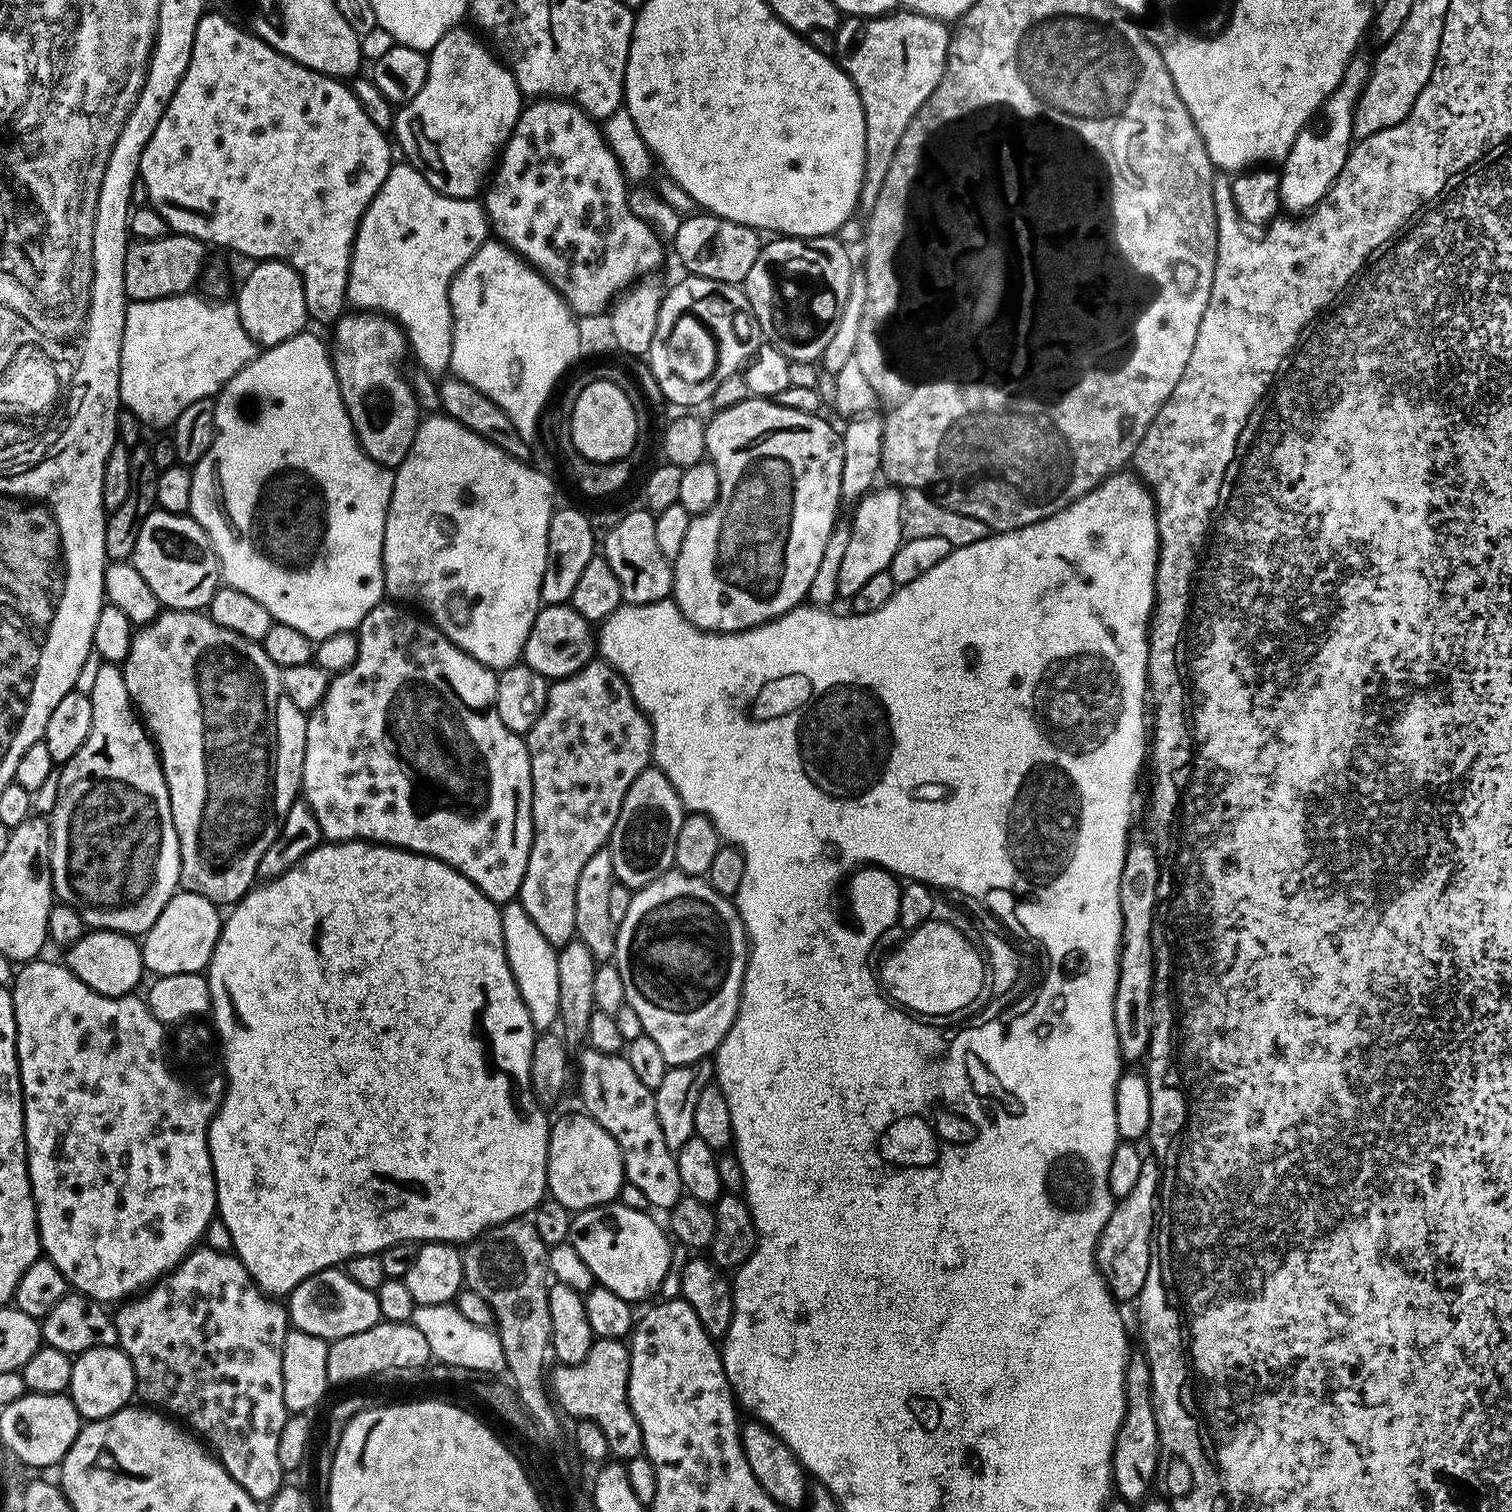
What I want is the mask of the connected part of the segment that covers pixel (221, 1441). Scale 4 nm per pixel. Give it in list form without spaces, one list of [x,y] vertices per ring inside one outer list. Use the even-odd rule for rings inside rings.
[[[197,1246],[188,1253],[186,1259],[172,1271],[161,1276],[155,1284],[147,1290],[123,1301],[115,1309],[114,1319],[118,1330],[118,1346],[130,1358],[132,1369],[136,1375],[137,1397],[141,1396],[145,1405],[156,1410],[163,1410],[173,1417],[179,1418],[211,1451],[220,1464],[258,1502],[267,1502],[274,1499],[278,1490],[286,1483],[286,1473],[282,1462],[278,1462],[278,1438],[282,1434],[282,1426],[286,1426],[289,1418],[288,1407],[282,1398],[282,1342],[286,1342],[286,1334],[290,1330],[290,1321],[285,1305],[279,1299],[267,1296],[266,1293],[253,1280],[242,1266],[242,1262],[232,1252],[215,1252],[207,1246]]]

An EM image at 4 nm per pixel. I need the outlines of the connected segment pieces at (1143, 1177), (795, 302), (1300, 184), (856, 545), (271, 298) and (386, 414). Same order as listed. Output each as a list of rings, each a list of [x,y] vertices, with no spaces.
[[[1145,1158],[1142,1171],[1138,1174],[1138,1183],[1132,1187],[1130,1194],[1115,1201],[1110,1218],[1106,1218],[1106,1226],[1102,1226],[1102,1234],[1098,1238],[1096,1269],[1102,1274],[1106,1286],[1118,1302],[1135,1301],[1150,1270],[1154,1233],[1158,1223],[1161,1171],[1155,1159]]]
[[[810,236],[807,238],[772,238],[772,240],[763,245],[758,254],[758,259],[754,261],[754,266],[750,270],[750,274],[746,274],[742,285],[751,315],[756,315],[756,320],[760,323],[760,328],[765,332],[767,343],[773,344],[778,350],[782,350],[782,354],[786,354],[789,360],[815,360],[819,361],[826,346],[830,343],[830,338],[834,336],[834,332],[838,329],[839,319],[842,318],[843,307],[846,306],[847,295],[850,294],[850,284],[854,264],[852,264],[852,256],[848,253],[846,245],[836,236]]]
[[[1363,54],[1353,56],[1342,74],[1342,82],[1324,100],[1322,117],[1324,116],[1325,128],[1317,132],[1305,130],[1298,134],[1294,146],[1284,156],[1279,165],[1280,174],[1280,207],[1288,214],[1307,214],[1320,203],[1338,178],[1342,174],[1342,166],[1346,166],[1346,158],[1352,151],[1354,137],[1354,114],[1356,103],[1366,86],[1372,73],[1372,60]]]
[[[883,487],[868,492],[855,505],[856,513],[850,519],[849,546],[838,573],[838,592],[841,597],[850,598],[858,594],[858,590],[862,590],[864,583],[874,578],[874,574],[886,572],[898,546],[905,539],[904,497],[895,487]]]
[[[261,260],[251,265],[244,285],[234,296],[238,318],[246,326],[246,334],[254,338],[257,346],[273,348],[276,344],[294,338],[309,327],[310,317],[306,306],[304,283],[287,260]]]
[[[352,310],[341,315],[336,321],[330,340],[330,359],[332,368],[336,372],[336,381],[344,399],[350,422],[354,426],[360,445],[364,452],[374,462],[384,467],[397,469],[403,460],[410,454],[414,446],[414,434],[418,430],[422,413],[416,405],[416,395],[412,389],[411,379],[400,369],[404,355],[409,355],[410,347],[405,331],[391,316],[377,311]]]

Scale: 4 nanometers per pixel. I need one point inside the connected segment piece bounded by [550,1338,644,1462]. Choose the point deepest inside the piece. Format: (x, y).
(596, 1389)

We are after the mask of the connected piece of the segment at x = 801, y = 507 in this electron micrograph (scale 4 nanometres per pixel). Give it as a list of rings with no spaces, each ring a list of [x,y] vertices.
[[[749,398],[738,402],[729,408],[721,408],[715,413],[716,417],[706,424],[706,446],[708,451],[706,453],[707,459],[718,470],[718,498],[714,502],[714,506],[710,510],[706,510],[701,516],[693,516],[690,522],[690,530],[686,530],[686,539],[682,541],[682,550],[678,550],[678,558],[674,562],[672,570],[672,595],[671,599],[675,600],[676,605],[682,610],[682,614],[694,625],[695,628],[701,628],[703,632],[745,632],[751,628],[758,627],[759,624],[769,624],[772,620],[777,620],[782,614],[786,614],[792,608],[799,608],[805,603],[808,591],[810,590],[811,582],[814,579],[814,574],[818,571],[818,566],[821,565],[822,556],[826,551],[827,540],[832,534],[832,529],[838,524],[836,518],[836,511],[842,507],[842,476],[843,476],[843,446],[841,444],[841,433],[835,432],[826,421],[823,420],[823,415],[810,413],[803,413],[802,410],[790,409],[786,406],[777,404],[772,398]]]

